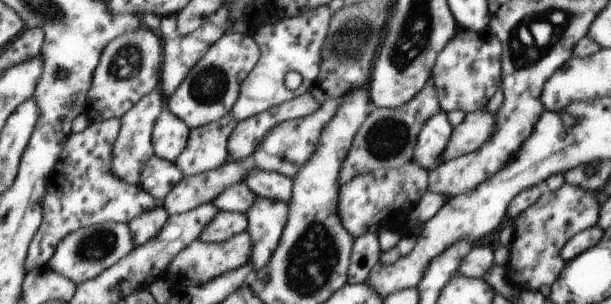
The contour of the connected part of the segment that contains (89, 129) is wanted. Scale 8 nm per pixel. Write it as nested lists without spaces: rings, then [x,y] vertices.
[[[110,118],[96,123],[90,123],[83,132],[74,133],[65,141],[57,164],[50,172],[46,184],[45,196],[42,202],[42,223],[30,242],[26,257],[26,274],[34,269],[40,269],[53,256],[55,247],[66,234],[83,227],[93,226],[102,222],[129,224],[134,218],[152,211],[156,207],[156,199],[145,192],[140,185],[130,185],[114,177],[111,172],[112,148],[120,131],[121,121]]]

